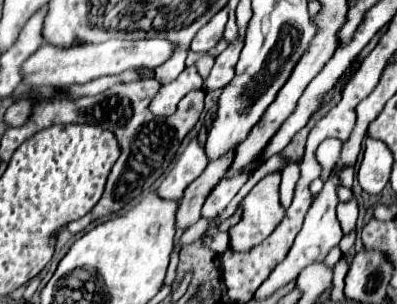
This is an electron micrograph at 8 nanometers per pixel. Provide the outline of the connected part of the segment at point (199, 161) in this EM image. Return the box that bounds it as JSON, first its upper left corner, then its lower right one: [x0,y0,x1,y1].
[156,139,207,201]

